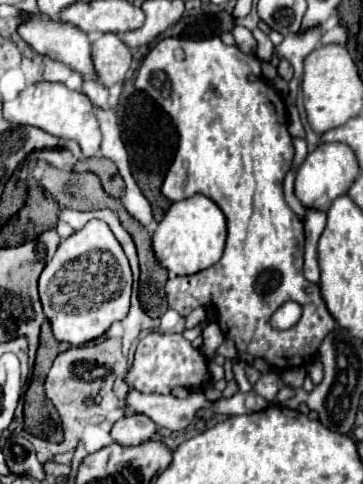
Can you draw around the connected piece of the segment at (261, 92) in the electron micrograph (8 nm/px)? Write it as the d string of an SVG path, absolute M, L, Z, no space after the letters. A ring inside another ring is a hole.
M170 37L170 39L162 39L148 55L146 59L142 61L140 69L138 69L138 75L136 75L136 89L142 89L146 91L150 97L154 97L160 107L172 117L176 129L178 129L178 135L180 135L180 143L178 143L178 151L176 151L176 157L174 157L174 163L170 165L168 173L166 173L166 179L164 179L164 185L162 185L162 193L170 199L170 201L180 201L180 199L188 199L196 193L202 193L206 197L210 197L212 201L218 203L218 207L224 211L226 215L226 221L228 221L228 239L226 239L226 249L224 249L224 255L222 259L204 269L204 271L198 271L194 275L176 275L176 277L170 277L168 283L166 283L166 297L168 297L168 305L172 309L176 309L182 317L186 317L192 309L196 307L202 307L202 305L212 305L216 309L216 317L218 317L218 325L222 329L222 333L226 335L226 339L234 341L238 353L248 353L252 357L260 357L264 359L268 365L274 365L274 367L282 367L282 369L290 369L290 367L302 367L306 363L312 361L312 357L316 355L318 347L320 347L320 341L336 327L336 321L334 317L330 315L330 311L326 309L326 303L320 295L320 287L306 281L304 273L302 273L302 267L304 267L304 227L302 227L302 219L288 207L288 203L284 201L284 195L282 195L282 181L284 181L284 175L290 171L290 165L292 165L292 159L294 159L294 145L292 145L292 137L288 133L288 121L286 121L286 105L284 105L284 97L262 77L262 69L260 69L260 61L252 55L246 55L242 53L238 47L228 47L220 41L220 37L210 37L210 39L202 39L202 41L188 41L188 39L176 39L176 37ZM248 75L256 75L256 81L248 81ZM286 301L296 301L300 307L302 307L302 317L300 321L286 329L286 331L278 331L270 325L270 317L272 313Z

